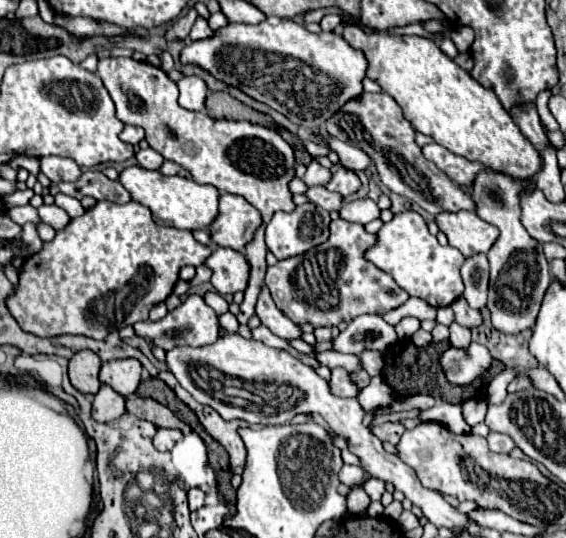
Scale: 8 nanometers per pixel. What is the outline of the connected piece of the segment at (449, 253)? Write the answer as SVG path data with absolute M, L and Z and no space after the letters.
M403 211L385 223L377 233L379 243L365 253L365 257L379 269L389 273L395 283L411 297L421 297L433 307L447 307L463 293L463 281L459 275L465 257L451 245L439 245L437 237L429 233L425 219L415 211Z

